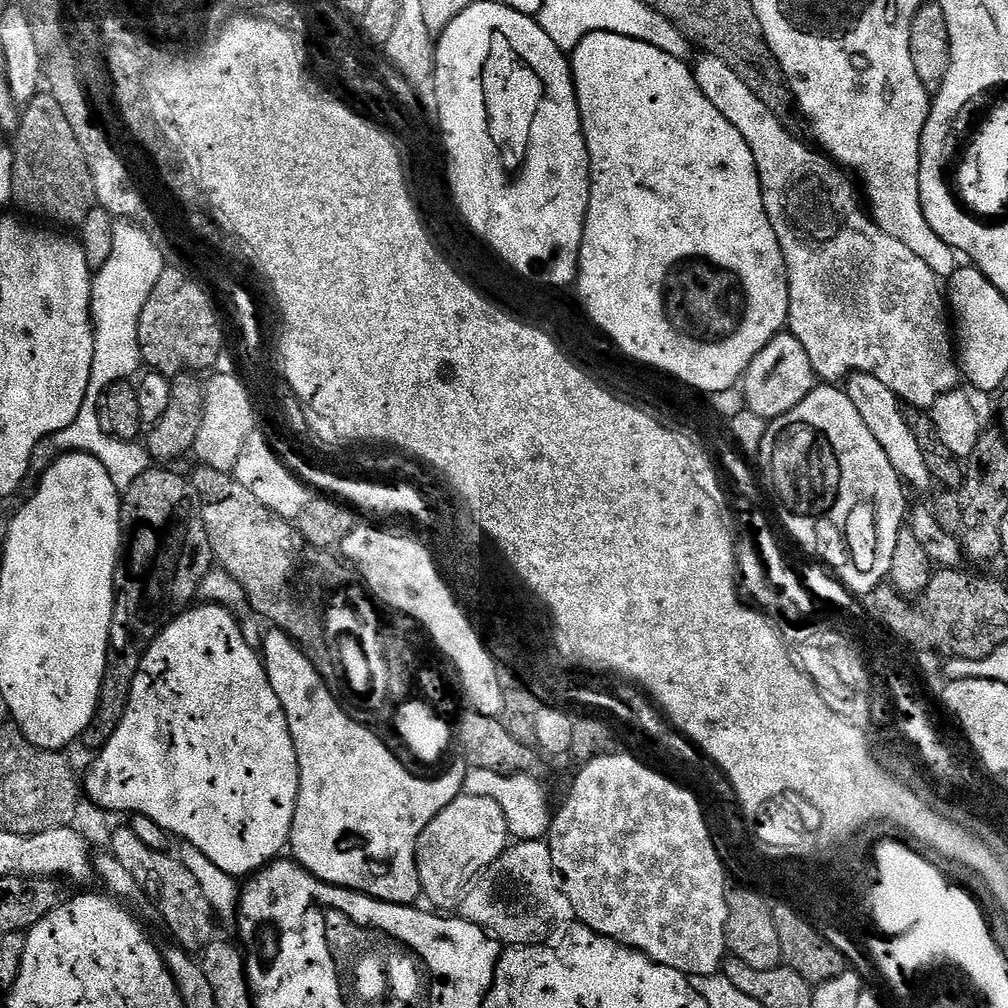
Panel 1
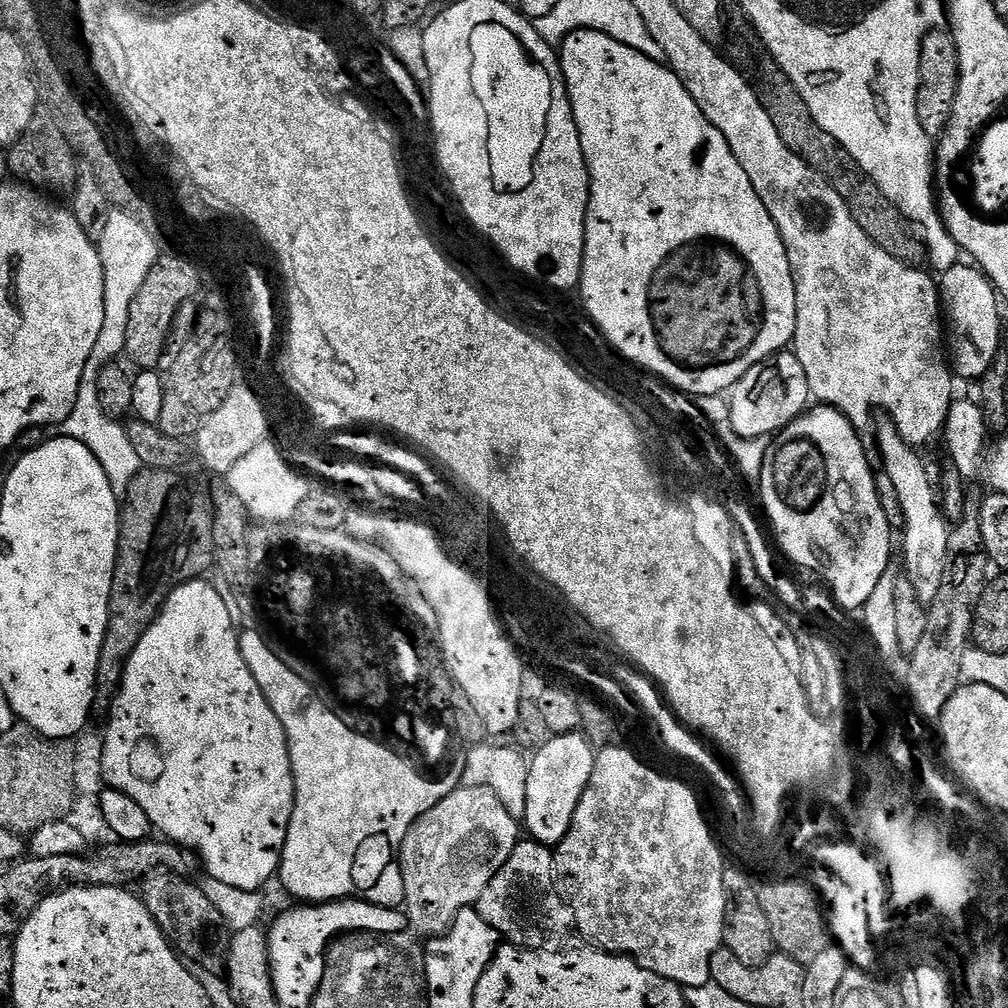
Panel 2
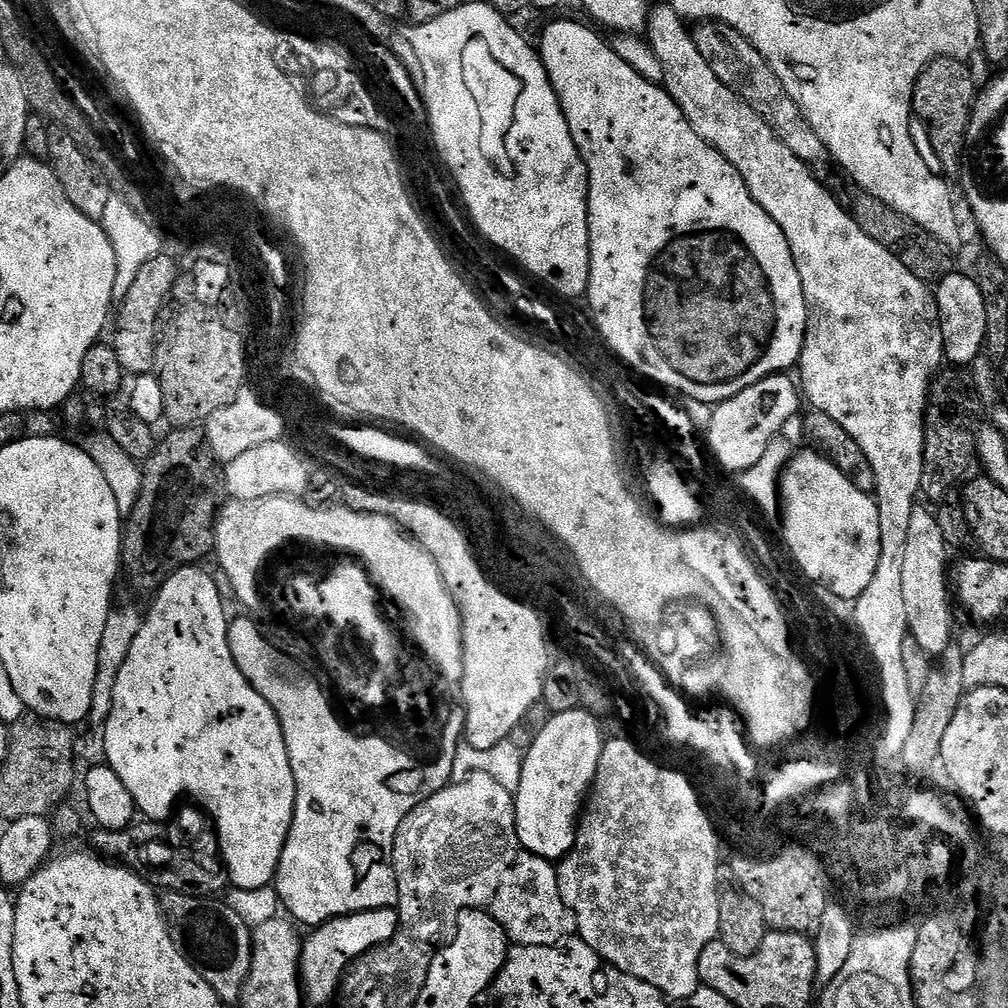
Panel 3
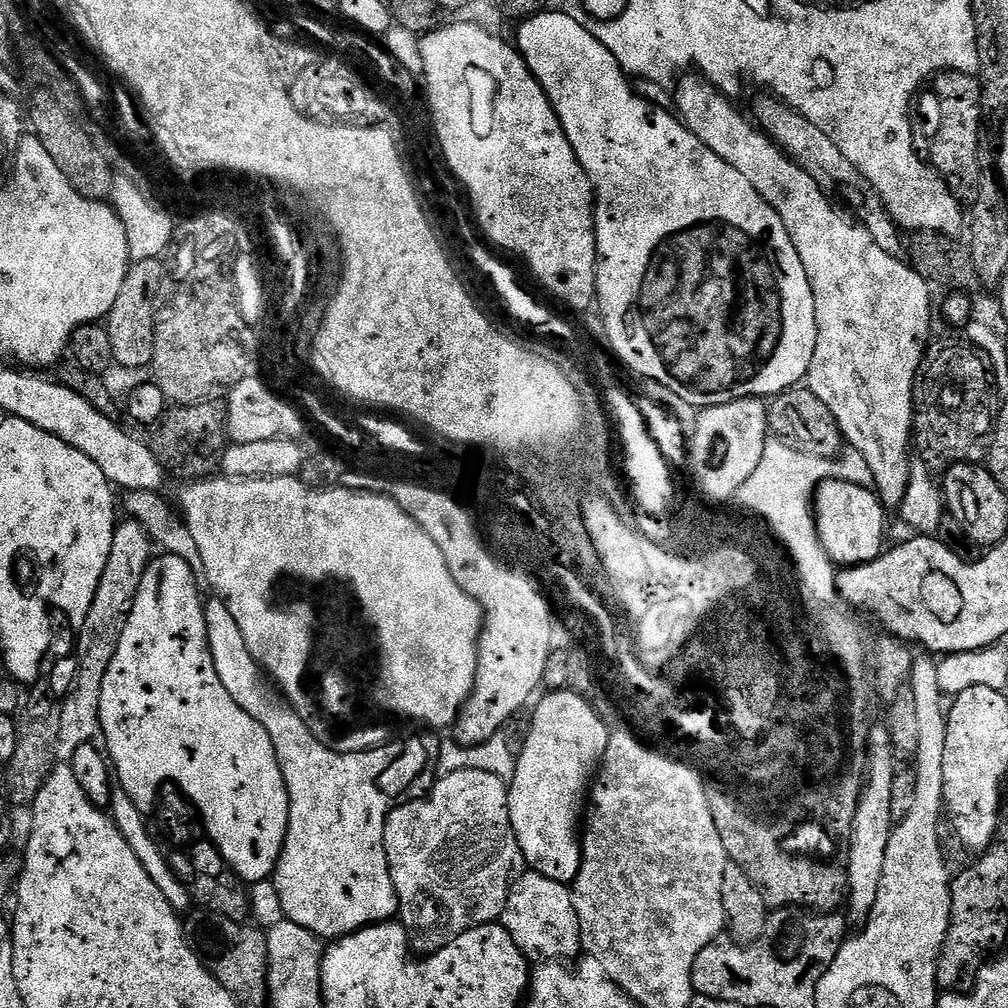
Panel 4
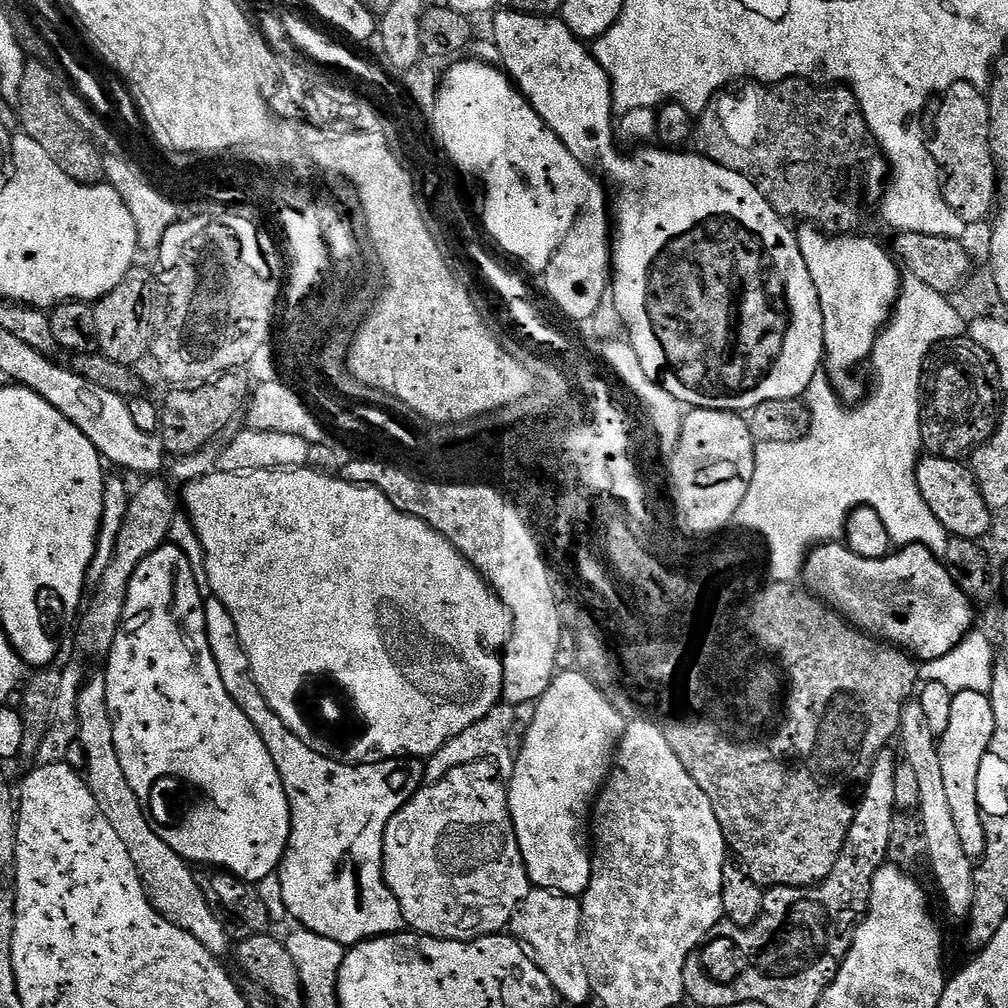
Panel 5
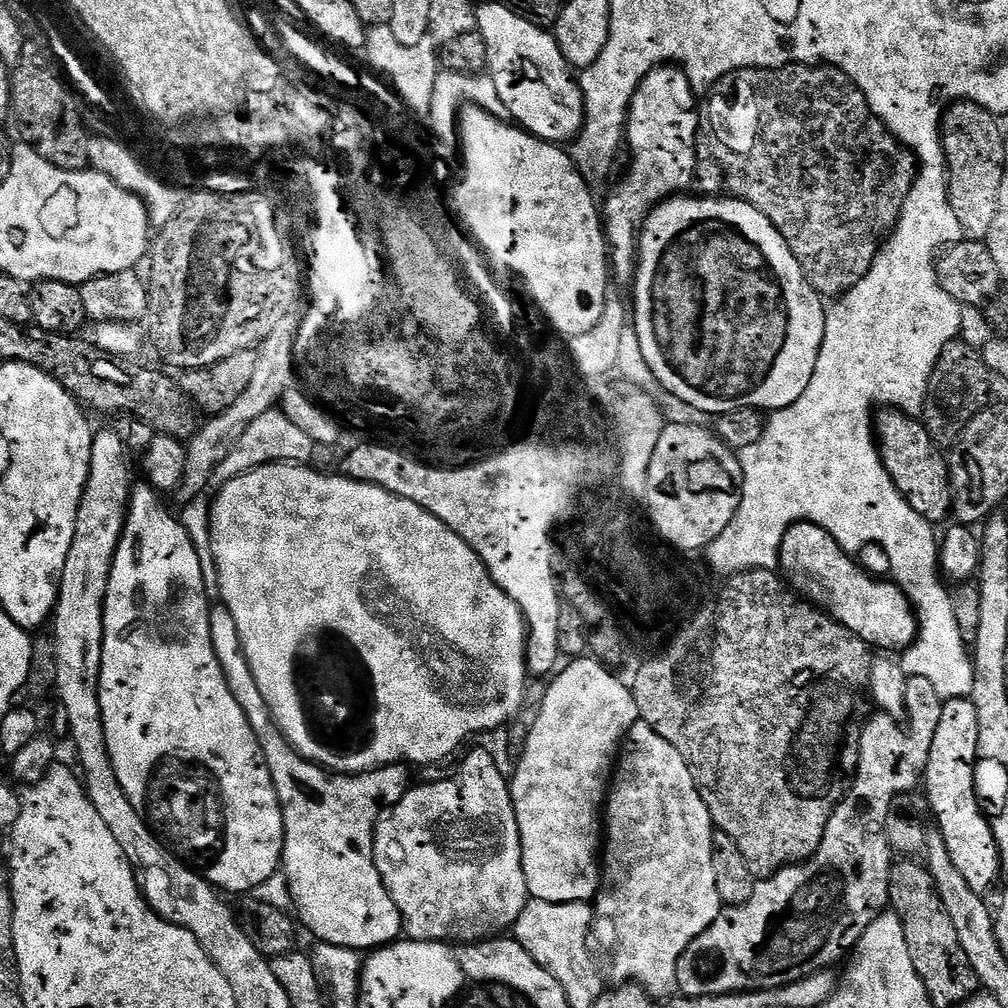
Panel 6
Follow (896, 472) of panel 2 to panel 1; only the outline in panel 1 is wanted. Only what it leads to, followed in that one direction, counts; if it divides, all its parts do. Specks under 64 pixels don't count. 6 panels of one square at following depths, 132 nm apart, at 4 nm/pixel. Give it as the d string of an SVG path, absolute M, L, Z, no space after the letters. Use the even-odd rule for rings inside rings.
M853 372L847 377L846 391L850 402L858 406L858 414L862 414L862 422L870 426L870 434L874 434L878 446L886 450L886 458L890 458L890 466L894 466L894 470L898 470L898 474L911 487L913 484L916 488L927 489L933 483L933 476L929 470L926 470L925 459L922 458L921 449L918 447L917 439L914 438L914 430L907 425L902 401L893 394L890 386L885 386L882 382L878 382L878 378L865 372Z

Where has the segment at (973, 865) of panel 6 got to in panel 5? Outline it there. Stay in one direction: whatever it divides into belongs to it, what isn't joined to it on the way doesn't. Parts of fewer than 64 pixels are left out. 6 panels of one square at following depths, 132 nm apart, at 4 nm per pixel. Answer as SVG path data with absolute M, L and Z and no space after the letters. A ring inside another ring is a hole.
M974 690L955 693L950 702L950 722L946 730L938 737L942 779L946 785L946 795L950 802L950 811L954 817L954 827L958 829L958 838L962 838L962 850L966 850L973 862L984 855L986 834L984 817L976 801L976 779L982 758L994 738L994 708L990 706L987 695Z

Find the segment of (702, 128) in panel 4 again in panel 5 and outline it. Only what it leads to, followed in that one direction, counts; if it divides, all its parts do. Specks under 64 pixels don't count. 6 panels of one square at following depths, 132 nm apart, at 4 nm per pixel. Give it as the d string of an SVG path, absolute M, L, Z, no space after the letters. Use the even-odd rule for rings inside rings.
M804 226L796 232L796 241L800 247L802 258L806 262L806 270L810 270L810 278L814 282L814 290L818 290L818 302L822 310L824 323L824 359L827 371L835 384L835 389L841 400L856 402L861 399L860 386L853 378L846 376L851 368L867 361L872 353L876 339L884 330L888 318L896 306L900 296L902 274L893 257L880 244L875 244L868 236L861 234L836 234L829 238L815 226Z

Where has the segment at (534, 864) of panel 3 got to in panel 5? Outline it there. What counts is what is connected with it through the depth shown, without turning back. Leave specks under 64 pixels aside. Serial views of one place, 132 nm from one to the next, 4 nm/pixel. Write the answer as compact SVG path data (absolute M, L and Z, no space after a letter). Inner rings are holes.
M544 888L529 891L528 897L516 907L510 932L528 949L528 956L550 978L557 997L568 1004L584 1004L593 999L590 978L586 974L584 949L580 946L580 900L561 896Z

